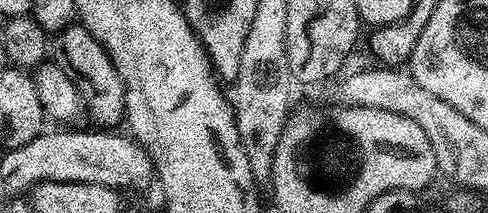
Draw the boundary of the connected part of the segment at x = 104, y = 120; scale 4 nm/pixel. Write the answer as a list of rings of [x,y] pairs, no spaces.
[[[73,22],[55,33],[50,44],[50,56],[58,66],[62,66],[62,70],[66,70],[66,78],[74,82],[78,94],[84,99],[87,115],[92,115],[100,123],[97,125],[112,130],[119,120],[121,123],[125,119],[126,90],[122,78],[118,70],[114,70],[114,62],[110,62],[110,54],[106,54],[102,42],[98,42],[98,38],[94,38],[94,34],[90,34],[83,24]]]

